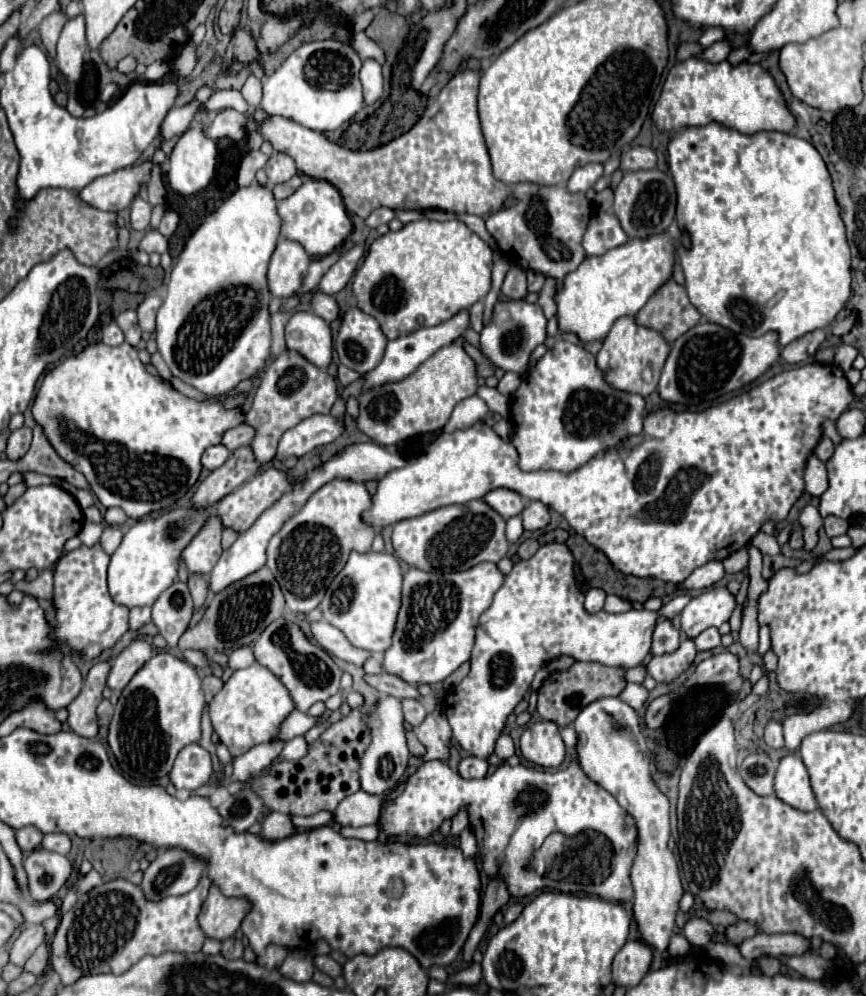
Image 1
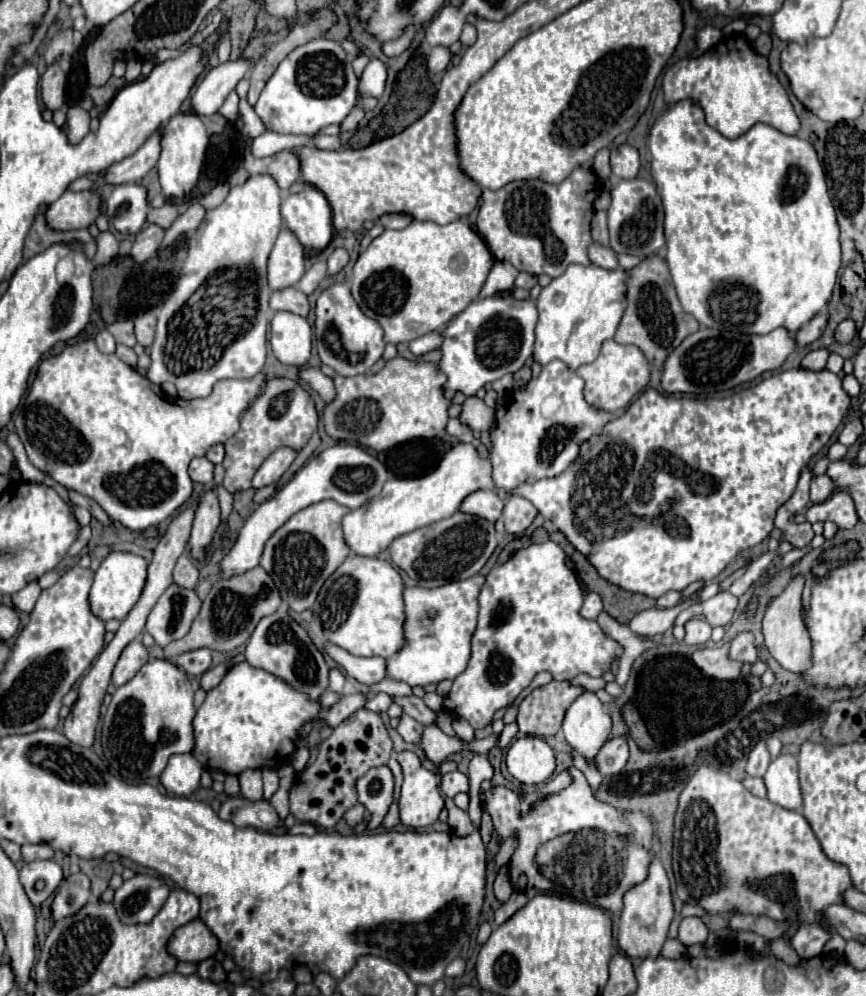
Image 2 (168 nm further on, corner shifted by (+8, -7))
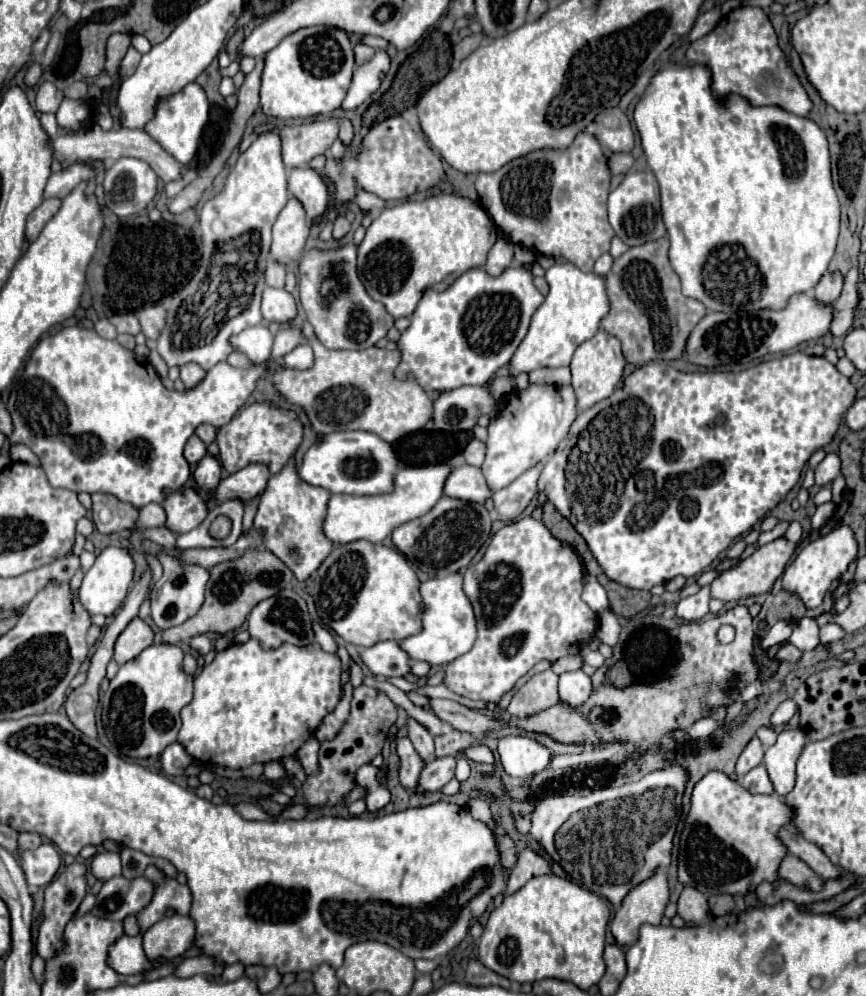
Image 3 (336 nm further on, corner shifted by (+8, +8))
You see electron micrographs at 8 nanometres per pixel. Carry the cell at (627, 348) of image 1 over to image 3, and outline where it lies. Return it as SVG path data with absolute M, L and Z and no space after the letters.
M599 330L591 340L585 340L573 354L571 360L571 374L573 374L573 390L575 390L575 400L577 400L577 408L579 412L591 408L593 404L605 400L607 396L613 394L615 386L621 382L623 378L623 368L625 368L625 360L621 354L621 344L617 338L609 336L605 330Z

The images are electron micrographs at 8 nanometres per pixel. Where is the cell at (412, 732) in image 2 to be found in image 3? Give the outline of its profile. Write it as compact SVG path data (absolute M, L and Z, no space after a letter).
M409 718L407 724L409 724L409 740L413 742L413 748L419 752L421 760L423 762L433 760L433 752L435 752L435 748L433 748L433 736L427 732L427 728L423 728L413 718Z

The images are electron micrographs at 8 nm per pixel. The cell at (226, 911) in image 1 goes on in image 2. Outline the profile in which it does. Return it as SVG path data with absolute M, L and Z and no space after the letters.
M197 917L173 933L173 937L169 941L169 953L175 955L179 961L209 959L219 949L219 939L213 937L213 953L211 953L211 937L213 937L213 933Z

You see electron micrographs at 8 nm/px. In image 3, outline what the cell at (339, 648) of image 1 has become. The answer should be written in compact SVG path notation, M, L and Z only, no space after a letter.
M379 642L371 648L363 648L361 660L375 676L383 678L407 676L411 672L411 658L399 648L399 642Z

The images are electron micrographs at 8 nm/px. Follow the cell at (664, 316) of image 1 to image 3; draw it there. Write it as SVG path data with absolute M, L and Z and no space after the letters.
M667 238L629 248L607 274L609 314L601 320L601 328L621 342L627 364L683 358L691 328L707 314L699 300L681 294L681 282L669 264L667 250Z

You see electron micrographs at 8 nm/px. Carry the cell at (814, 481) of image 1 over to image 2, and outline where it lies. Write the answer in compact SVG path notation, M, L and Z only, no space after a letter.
M827 475L813 477L813 481L811 481L811 501L823 503L831 495L833 495L833 481Z

